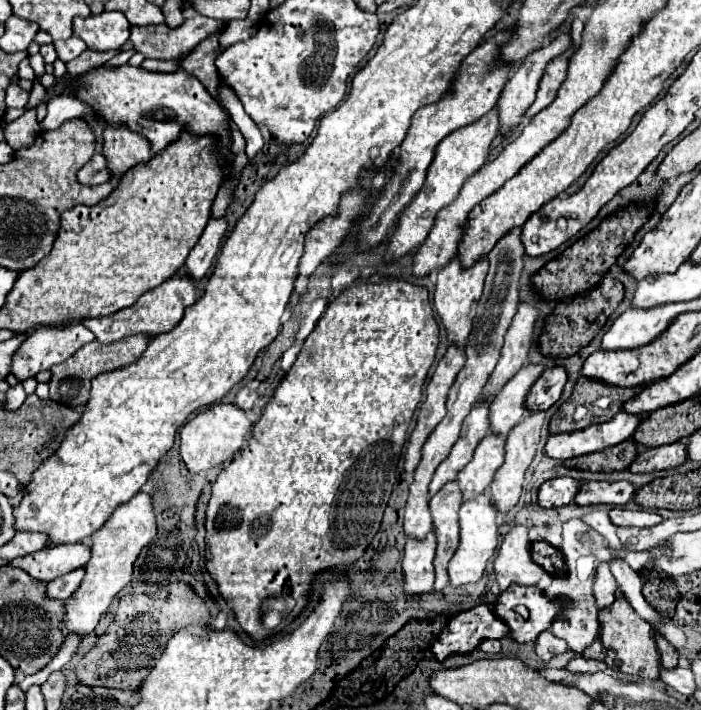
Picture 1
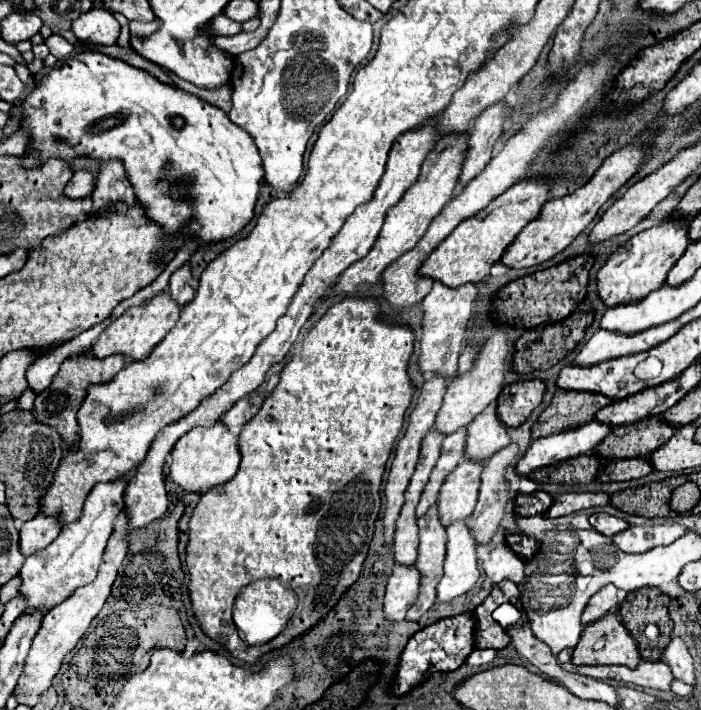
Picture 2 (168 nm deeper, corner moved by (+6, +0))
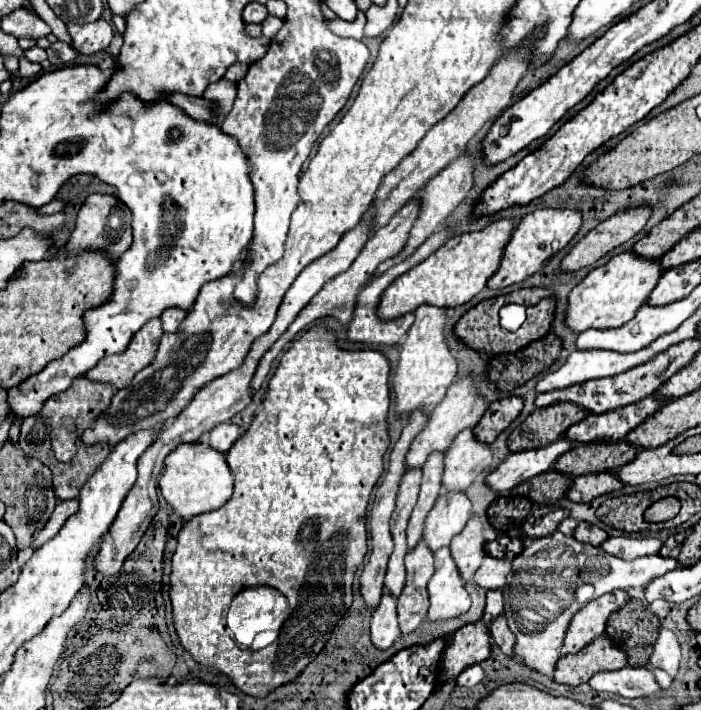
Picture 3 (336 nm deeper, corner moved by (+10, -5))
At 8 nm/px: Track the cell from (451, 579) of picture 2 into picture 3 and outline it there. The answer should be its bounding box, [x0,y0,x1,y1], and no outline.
[428,546,470,620]

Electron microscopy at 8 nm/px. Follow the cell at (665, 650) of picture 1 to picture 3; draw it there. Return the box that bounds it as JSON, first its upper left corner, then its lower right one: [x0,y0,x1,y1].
[606,598,660,666]

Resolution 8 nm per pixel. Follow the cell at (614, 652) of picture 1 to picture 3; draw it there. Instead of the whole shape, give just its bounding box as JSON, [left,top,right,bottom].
[554,634,628,686]

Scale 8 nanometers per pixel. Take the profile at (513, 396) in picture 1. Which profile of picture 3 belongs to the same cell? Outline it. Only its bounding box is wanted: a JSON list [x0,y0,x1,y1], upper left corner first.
[442,430,494,490]

